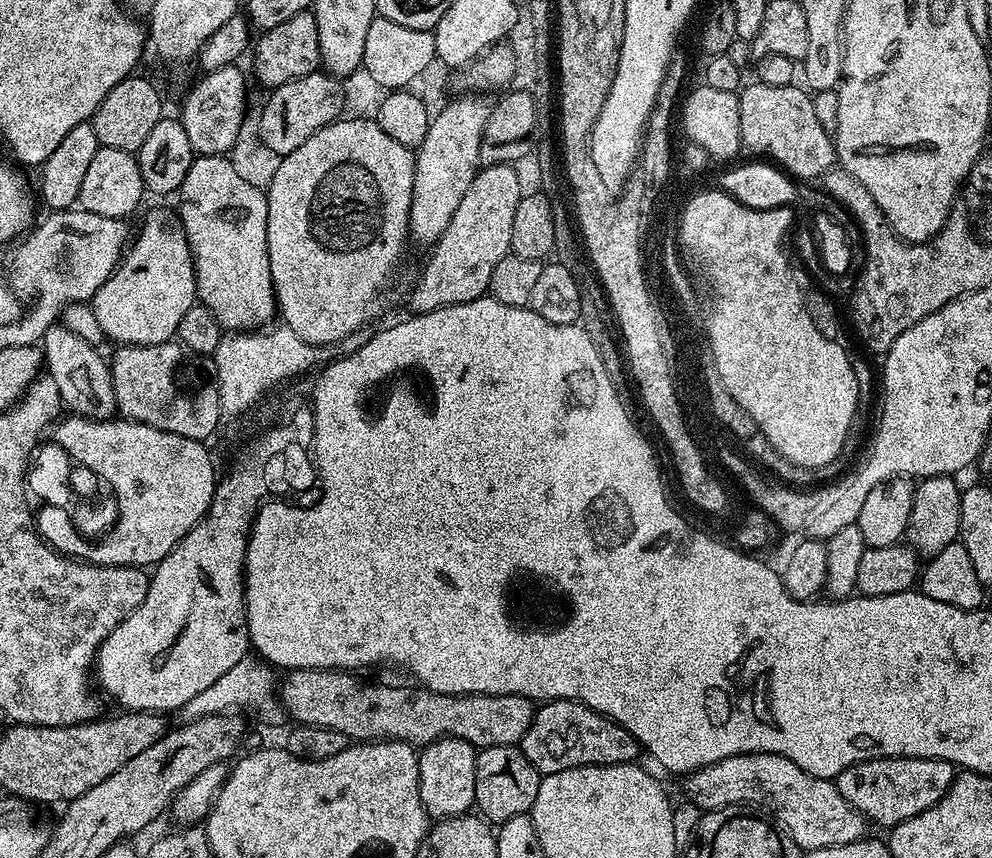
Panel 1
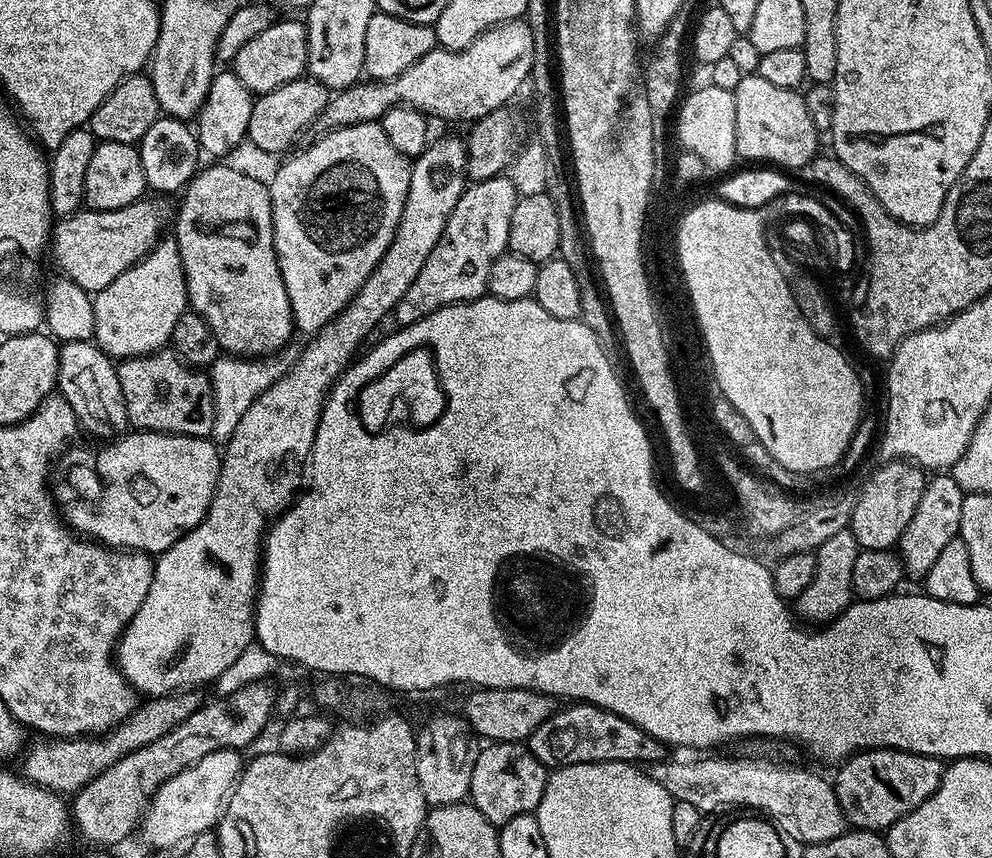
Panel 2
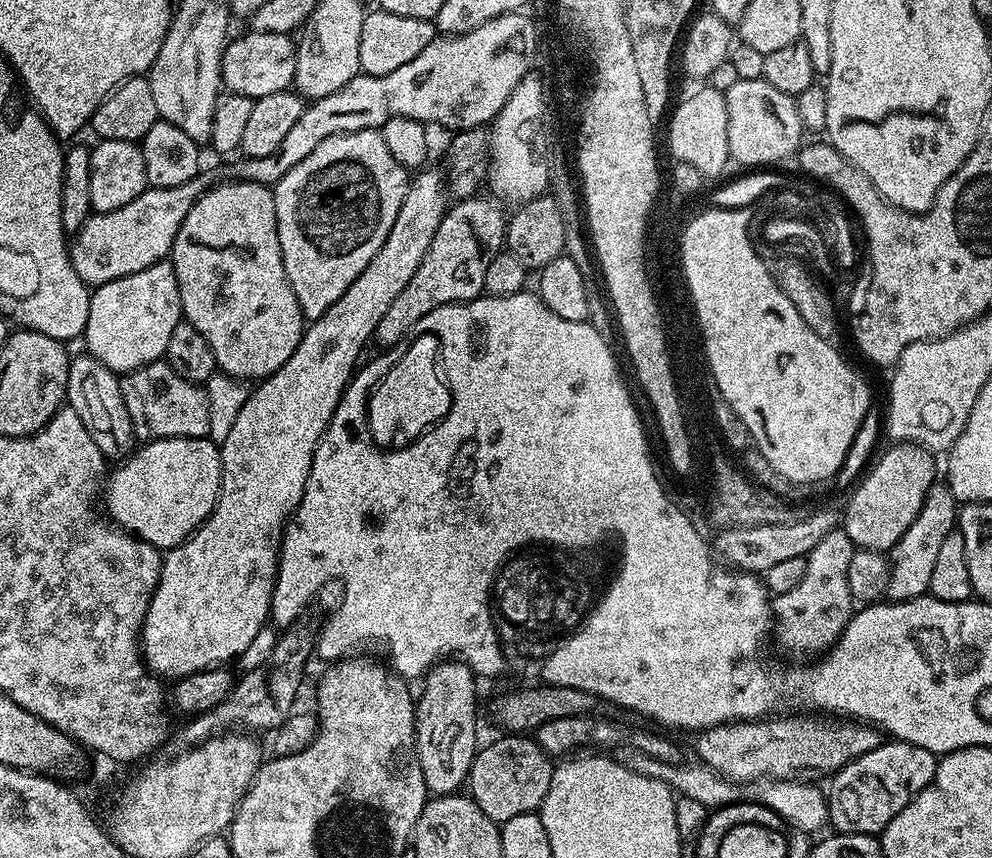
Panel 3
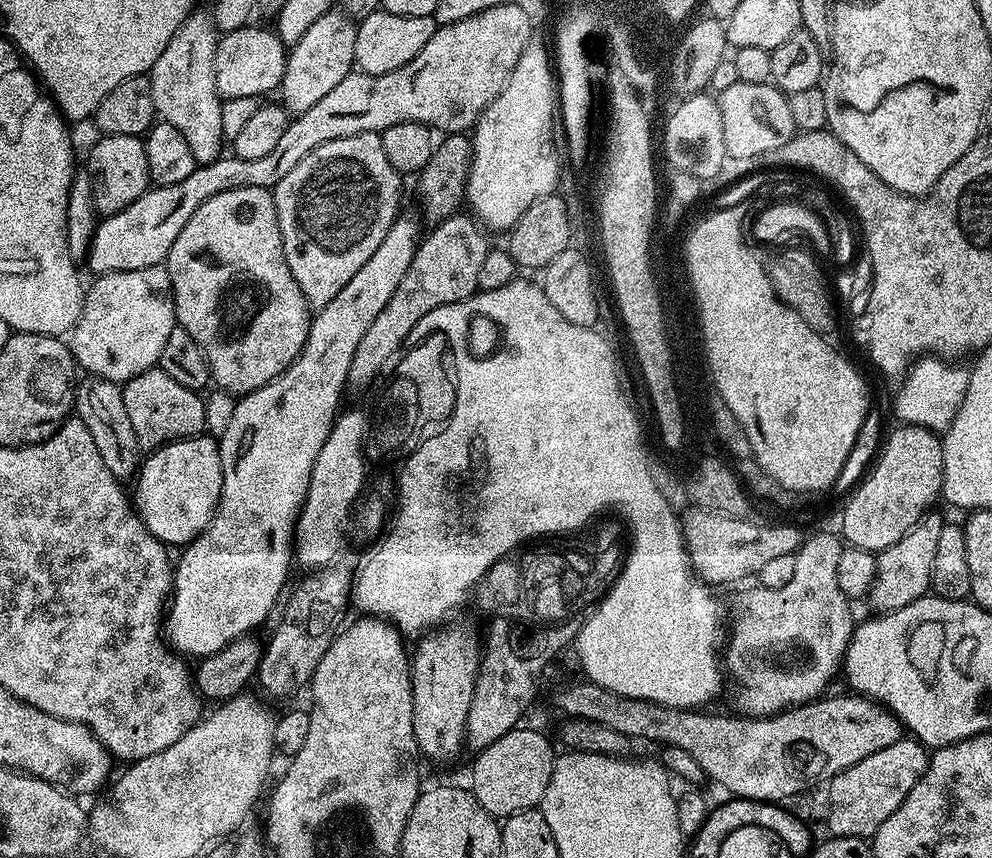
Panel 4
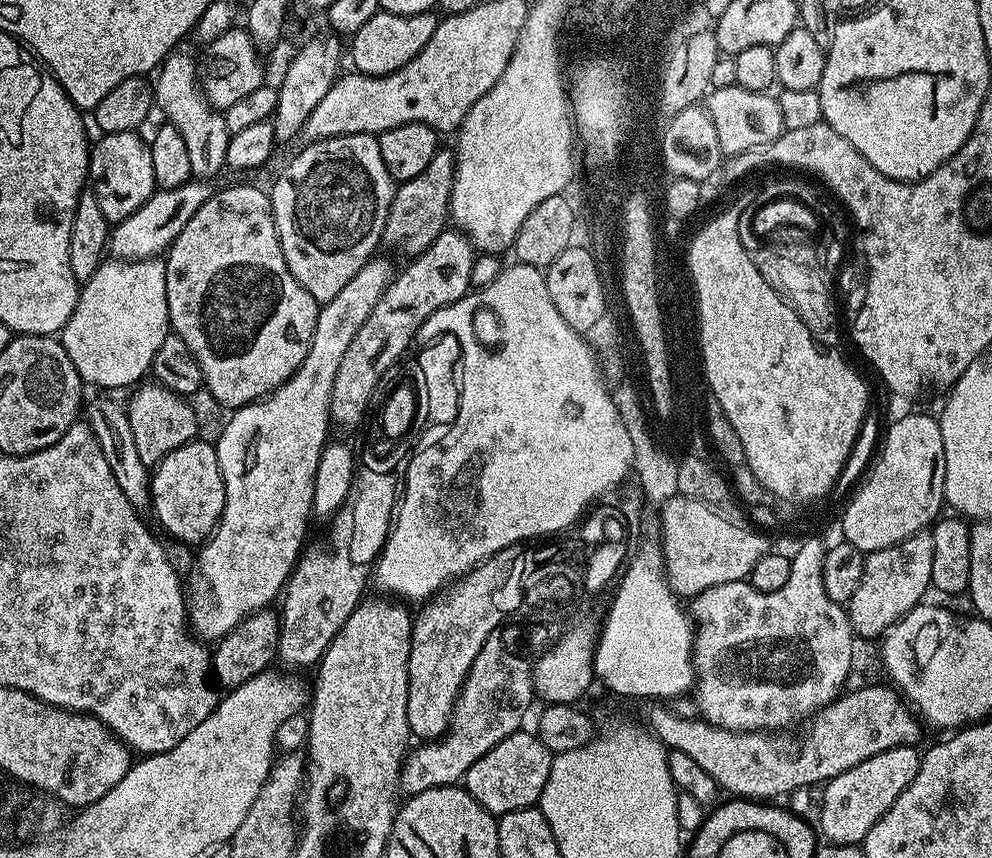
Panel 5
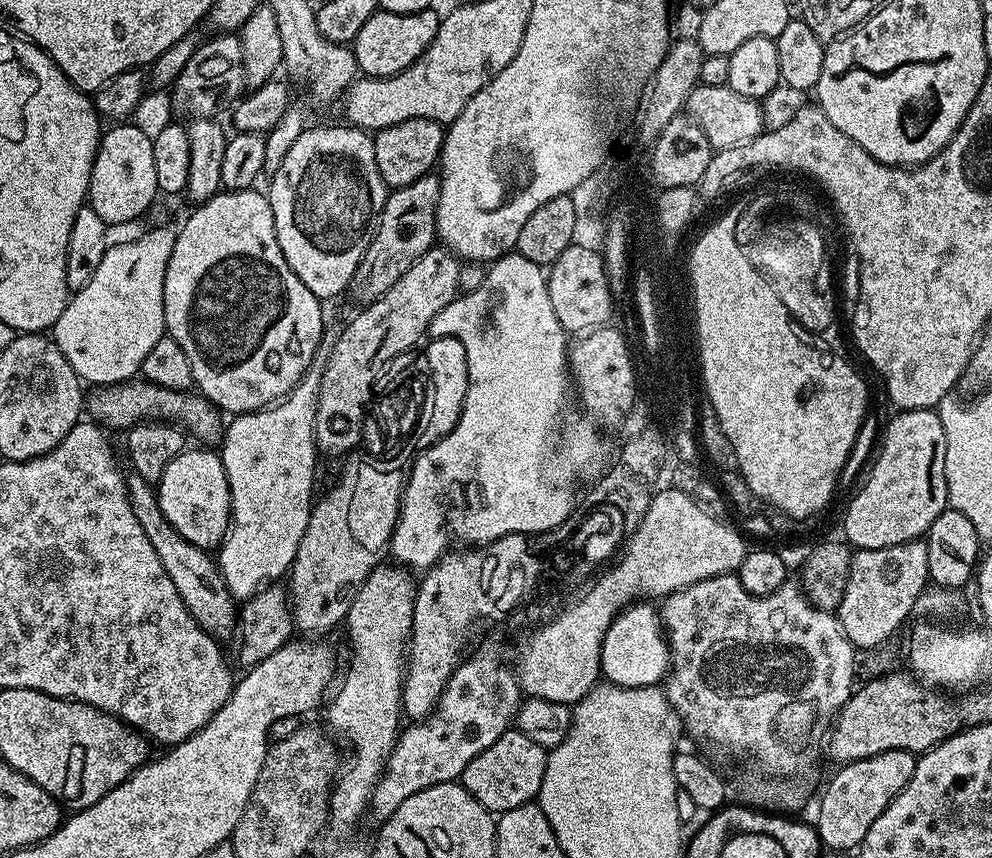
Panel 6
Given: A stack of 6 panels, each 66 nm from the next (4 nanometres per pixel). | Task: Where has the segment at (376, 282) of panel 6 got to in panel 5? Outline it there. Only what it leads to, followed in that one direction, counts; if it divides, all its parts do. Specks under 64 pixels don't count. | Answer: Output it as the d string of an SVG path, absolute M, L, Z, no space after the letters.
M438 150L434 158L430 158L430 166L426 166L422 174L403 181L393 191L391 208L381 236L381 241L385 245L393 244L394 247L400 248L408 258L421 256L430 246L430 242L434 242L438 234L446 231L446 225L450 220L448 203L454 186L455 169L455 155L451 151Z

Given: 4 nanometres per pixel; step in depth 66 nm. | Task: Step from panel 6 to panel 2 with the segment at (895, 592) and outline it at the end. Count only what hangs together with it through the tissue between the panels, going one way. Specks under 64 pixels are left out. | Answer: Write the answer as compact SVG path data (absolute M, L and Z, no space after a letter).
M951 474L933 476L936 477L933 480L931 477L925 483L922 498L918 502L918 510L914 510L914 518L910 518L910 526L906 526L898 545L900 563L903 564L905 573L909 577L913 576L916 582L923 581L930 566L934 566L938 553L960 535L962 502L966 494Z

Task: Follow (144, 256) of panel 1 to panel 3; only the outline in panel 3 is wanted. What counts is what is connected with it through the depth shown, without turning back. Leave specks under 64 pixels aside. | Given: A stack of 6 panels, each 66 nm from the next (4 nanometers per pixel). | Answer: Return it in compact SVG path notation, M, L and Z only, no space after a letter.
M168 262L99 285L88 301L90 314L86 318L82 343L88 347L85 348L87 355L117 374L133 372L161 359L174 326L182 323L178 282Z

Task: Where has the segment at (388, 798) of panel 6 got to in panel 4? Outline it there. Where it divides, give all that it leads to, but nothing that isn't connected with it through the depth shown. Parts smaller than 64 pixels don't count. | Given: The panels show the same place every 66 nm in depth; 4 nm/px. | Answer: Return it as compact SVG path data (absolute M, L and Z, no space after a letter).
M497 622L492 625L491 643L484 646L480 662L480 673L474 686L474 698L470 702L470 714L466 718L464 734L467 747L479 750L490 746L490 742L498 742L502 734L517 727L524 716L524 711L532 704L538 685L533 672L535 667L529 667L524 661L512 656L507 640L505 624Z

